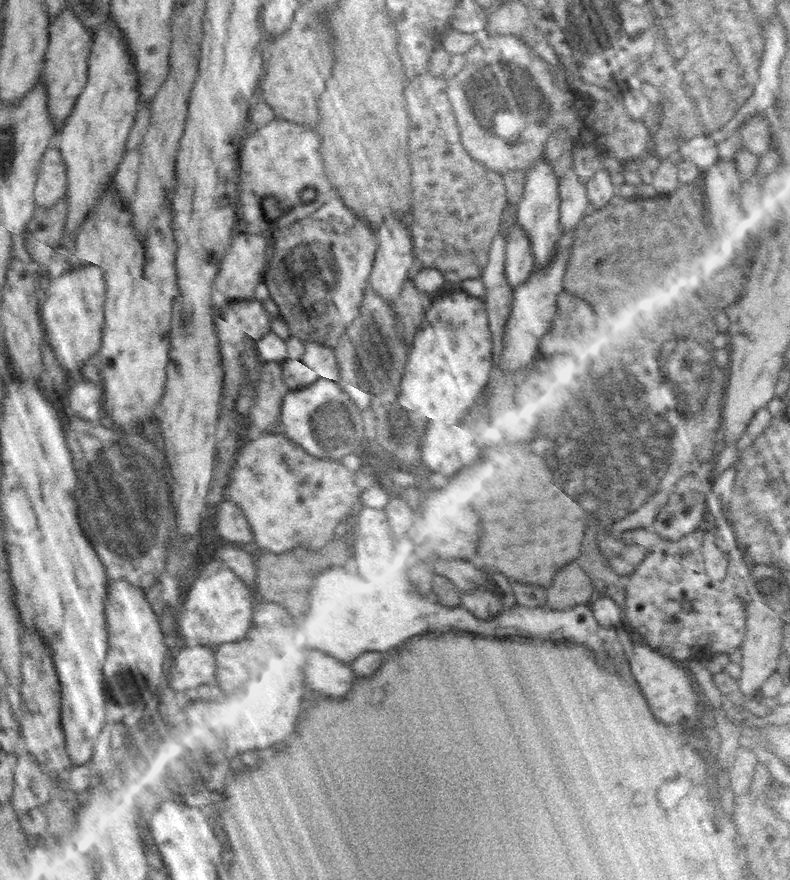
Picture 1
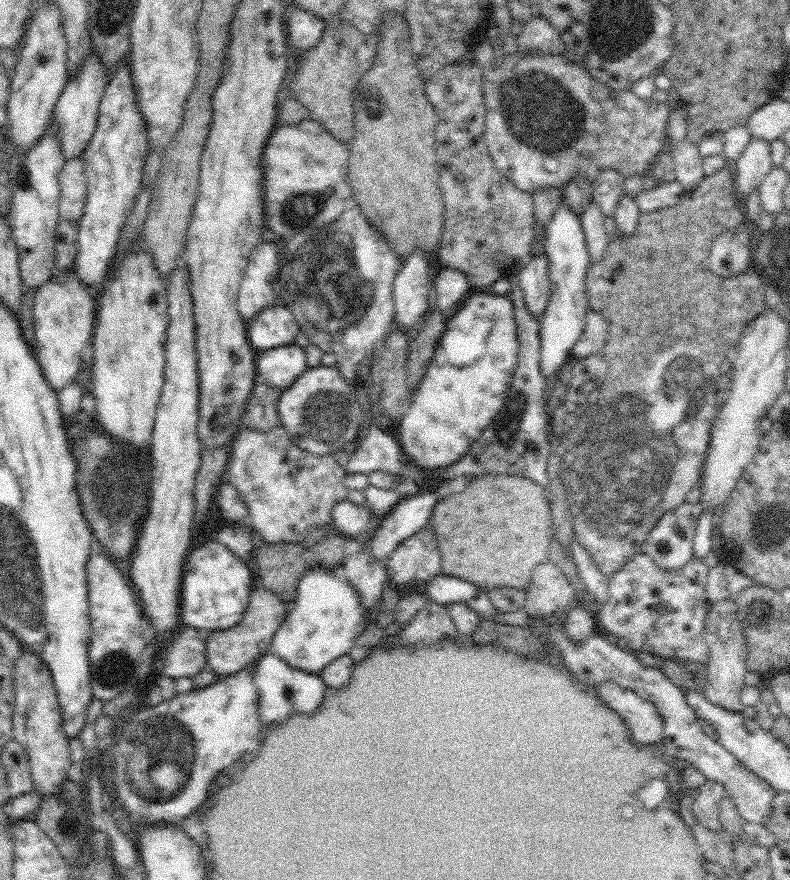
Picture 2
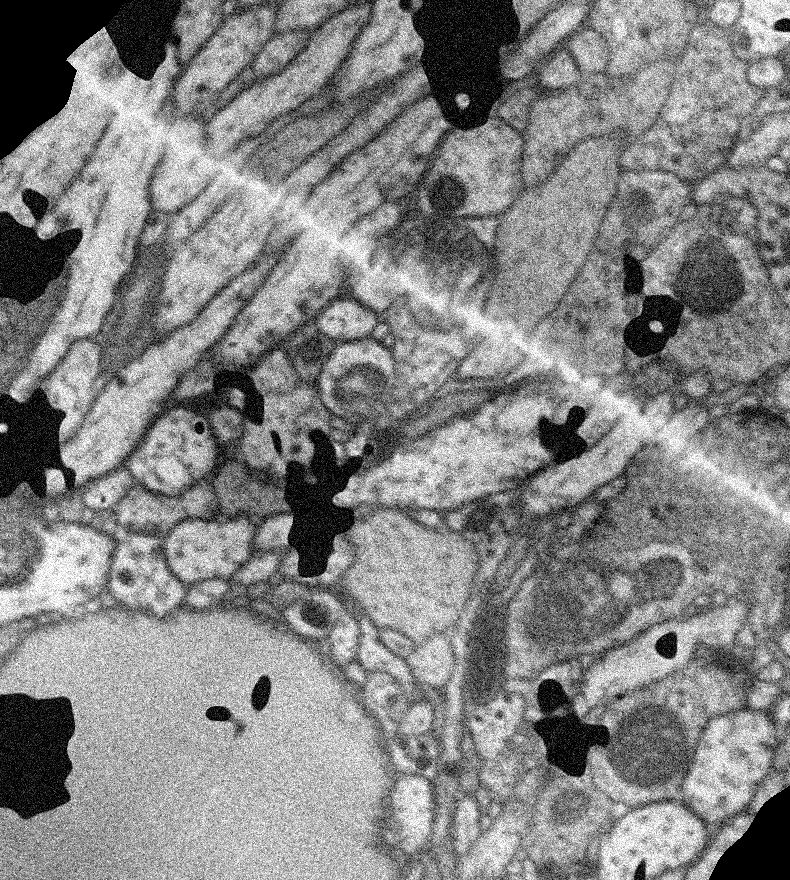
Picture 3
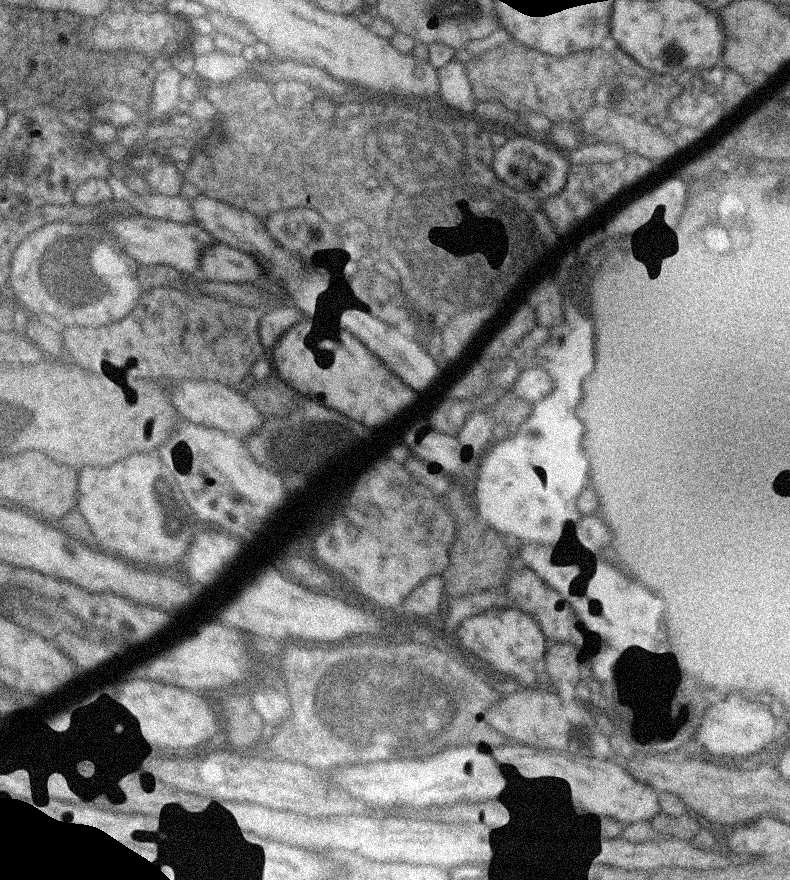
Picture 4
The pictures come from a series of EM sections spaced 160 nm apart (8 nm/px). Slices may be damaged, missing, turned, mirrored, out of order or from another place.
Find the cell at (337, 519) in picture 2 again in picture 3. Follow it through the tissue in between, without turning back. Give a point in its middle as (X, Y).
(505, 442)

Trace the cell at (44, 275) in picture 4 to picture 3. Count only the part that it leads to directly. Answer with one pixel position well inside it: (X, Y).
(706, 303)

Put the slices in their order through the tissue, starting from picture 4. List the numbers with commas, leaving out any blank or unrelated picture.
4, 1, 2, 3

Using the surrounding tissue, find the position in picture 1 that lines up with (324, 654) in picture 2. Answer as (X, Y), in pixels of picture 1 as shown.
(349, 654)

